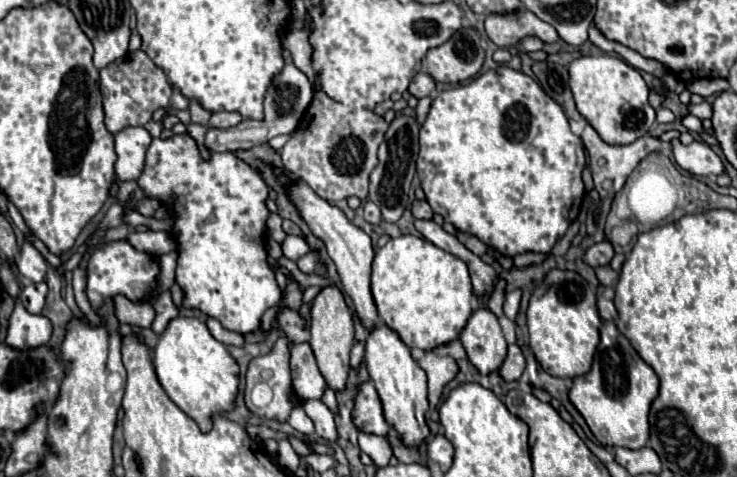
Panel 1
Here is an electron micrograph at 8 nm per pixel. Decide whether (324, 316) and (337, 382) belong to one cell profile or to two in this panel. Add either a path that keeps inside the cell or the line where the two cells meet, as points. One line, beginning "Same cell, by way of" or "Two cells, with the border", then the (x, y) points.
Same cell, by way of (335, 360)

